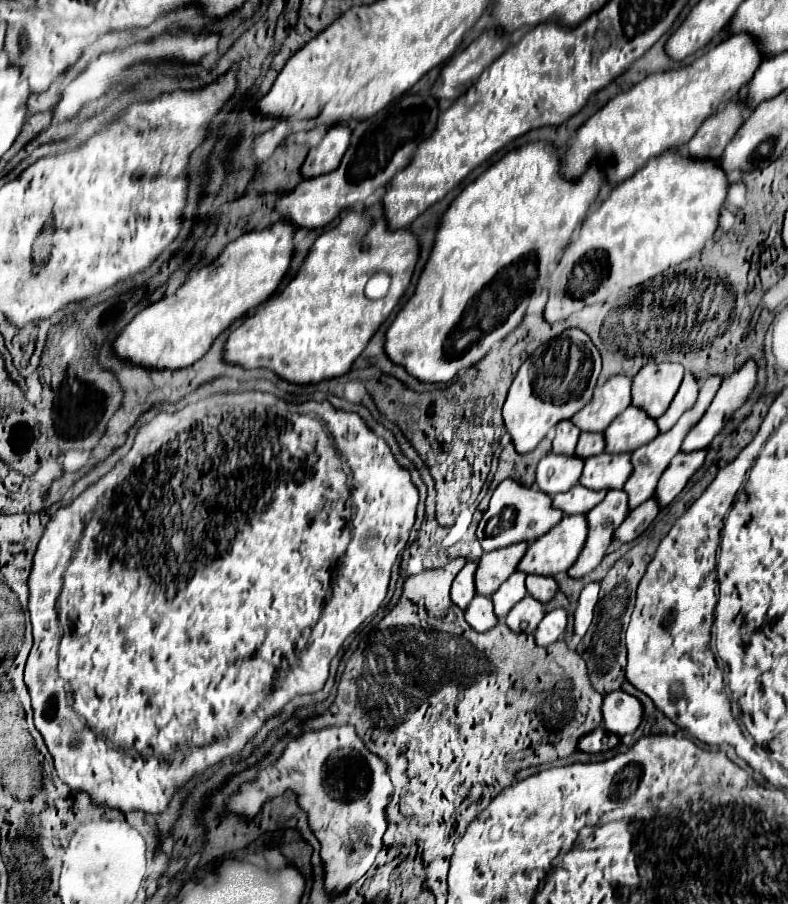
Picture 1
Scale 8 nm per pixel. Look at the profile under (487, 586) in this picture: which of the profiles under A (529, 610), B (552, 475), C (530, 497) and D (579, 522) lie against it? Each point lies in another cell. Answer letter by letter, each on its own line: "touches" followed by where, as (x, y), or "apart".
A: apart
B: apart
C: touches (506, 546)
D: touches (522, 557)

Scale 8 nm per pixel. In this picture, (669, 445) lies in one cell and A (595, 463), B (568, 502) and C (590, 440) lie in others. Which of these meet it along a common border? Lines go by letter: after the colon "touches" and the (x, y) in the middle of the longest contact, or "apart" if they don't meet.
A: touches (632, 469)
B: apart
C: apart

